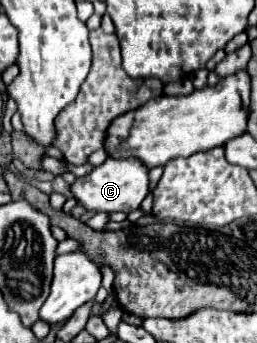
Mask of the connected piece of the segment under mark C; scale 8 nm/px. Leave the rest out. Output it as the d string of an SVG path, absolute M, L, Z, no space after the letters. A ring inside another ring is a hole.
M109 158L103 166L97 166L85 178L77 178L77 182L71 188L77 202L87 210L129 214L131 210L137 210L145 200L145 196L149 194L149 168L137 158L125 158L125 160Z

